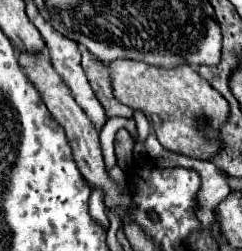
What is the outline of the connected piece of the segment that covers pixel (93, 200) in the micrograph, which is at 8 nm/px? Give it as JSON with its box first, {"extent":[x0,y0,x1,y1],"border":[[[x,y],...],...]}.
{"extent":[90,187,108,227],"border":[[[92,187],[92,195],[90,195],[90,215],[102,227],[108,227],[108,217],[106,217],[106,207],[104,207],[104,195],[96,187]]]}

